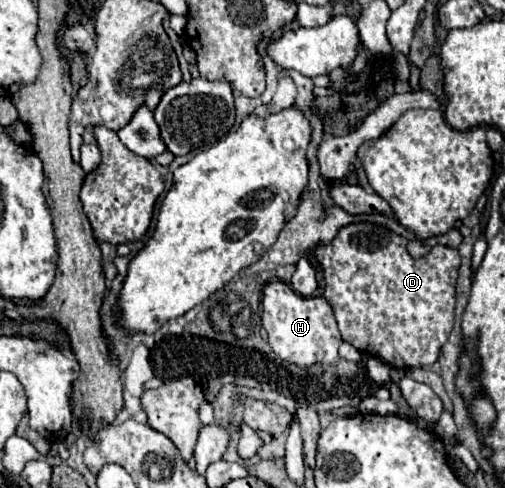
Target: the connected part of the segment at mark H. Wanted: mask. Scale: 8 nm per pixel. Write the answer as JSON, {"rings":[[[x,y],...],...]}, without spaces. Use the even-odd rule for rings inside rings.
{"rings":[[[270,281],[262,293],[262,327],[268,331],[268,345],[286,363],[310,367],[314,363],[336,365],[342,343],[334,311],[324,295],[302,297],[284,281]]]}

